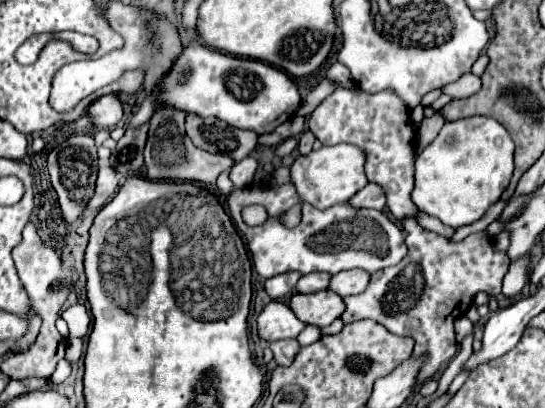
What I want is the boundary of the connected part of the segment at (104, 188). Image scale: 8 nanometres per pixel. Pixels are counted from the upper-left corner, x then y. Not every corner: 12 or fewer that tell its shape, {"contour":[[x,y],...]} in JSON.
{"contour":[[103,165],[97,189],[87,209],[101,209],[115,195],[119,185],[117,171]]}

